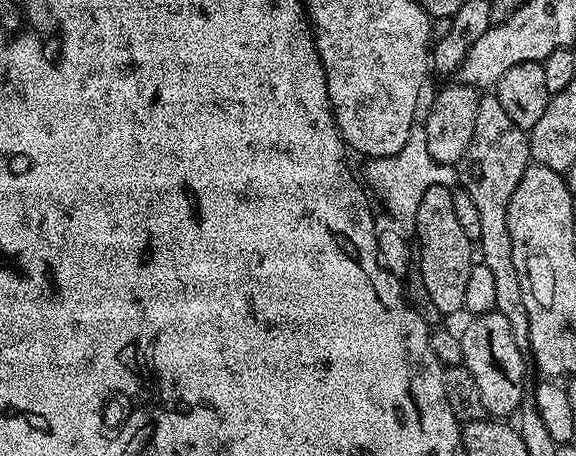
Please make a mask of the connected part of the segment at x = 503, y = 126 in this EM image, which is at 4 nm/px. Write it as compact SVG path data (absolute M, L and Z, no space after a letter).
M493 94L482 95L478 102L476 125L473 127L469 148L457 163L457 182L462 190L469 192L473 205L481 215L481 236L477 240L477 254L482 265L493 272L497 292L495 310L513 328L513 340L524 348L529 347L529 316L521 300L521 280L517 280L517 268L513 268L513 242L509 240L509 200L521 176L532 161L531 144L528 133L513 124L499 101Z

